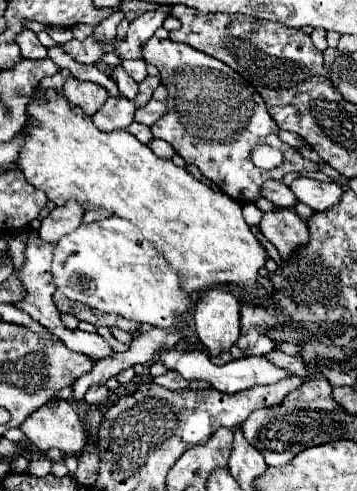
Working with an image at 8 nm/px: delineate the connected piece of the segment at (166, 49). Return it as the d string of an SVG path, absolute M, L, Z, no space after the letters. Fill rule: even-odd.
M151 37L149 43L141 47L141 53L147 63L153 63L159 69L161 81L169 91L169 111L151 127L153 135L171 143L187 163L197 165L211 183L237 203L257 201L261 197L259 187L267 179L281 179L285 173L297 169L319 171L317 163L303 159L293 147L285 145L277 137L279 127L269 117L261 95L219 59L203 55L203 51L185 43L173 43L169 39L161 41L157 37ZM259 143L279 147L285 163L271 171L261 171L249 163L247 147L255 147Z

